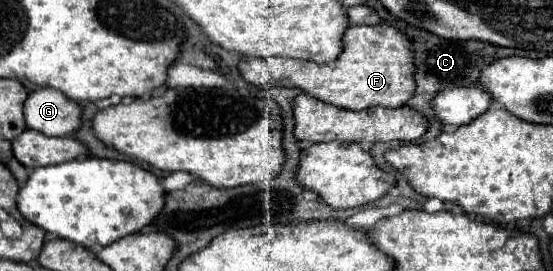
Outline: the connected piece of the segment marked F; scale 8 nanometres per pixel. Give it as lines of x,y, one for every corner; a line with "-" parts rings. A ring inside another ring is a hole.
389,24
349,26
343,36
343,52
331,64
315,64
291,58
247,58
239,64
243,78
255,86
295,86
347,110
371,106
399,108
415,94
415,54
407,34

